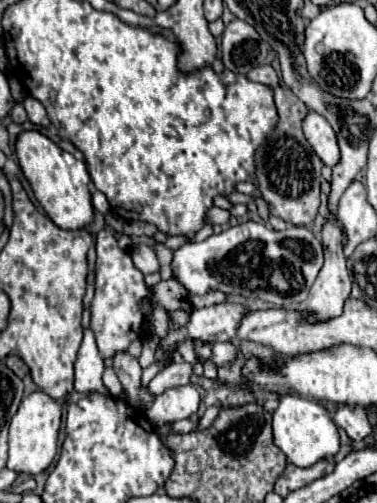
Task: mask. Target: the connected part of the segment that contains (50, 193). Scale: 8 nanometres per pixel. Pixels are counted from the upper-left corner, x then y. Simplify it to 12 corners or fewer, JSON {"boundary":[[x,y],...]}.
{"boundary":[[40,131],[16,155],[34,197],[60,229],[94,219],[84,161]]}

